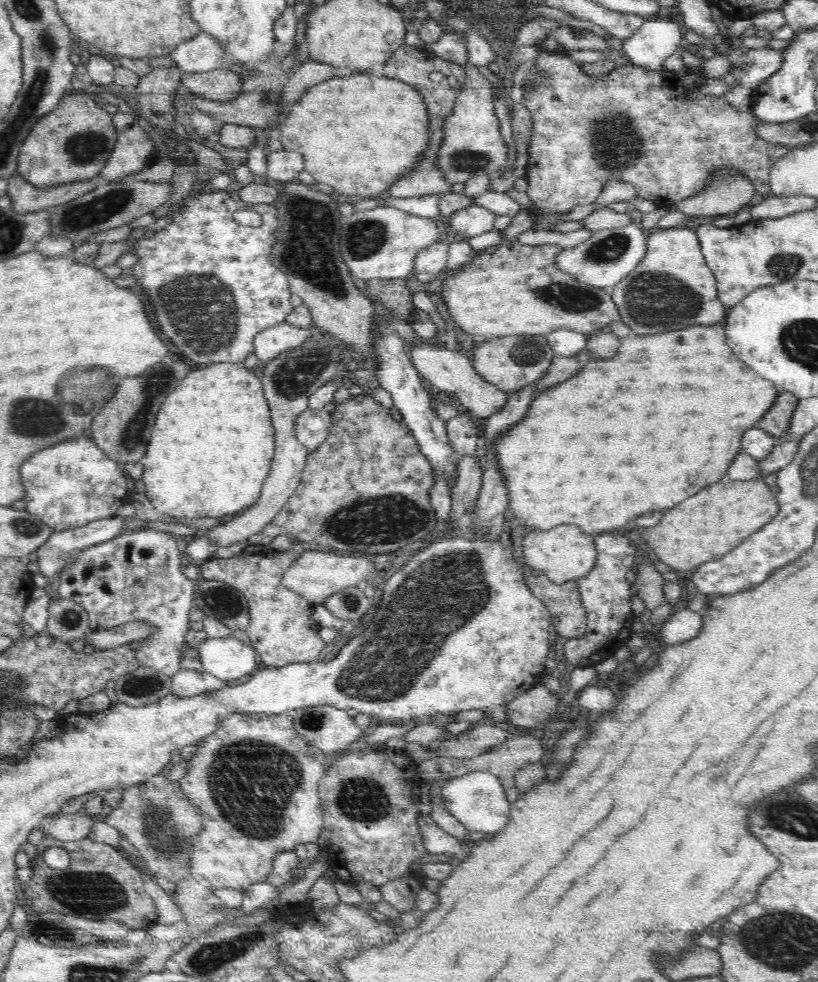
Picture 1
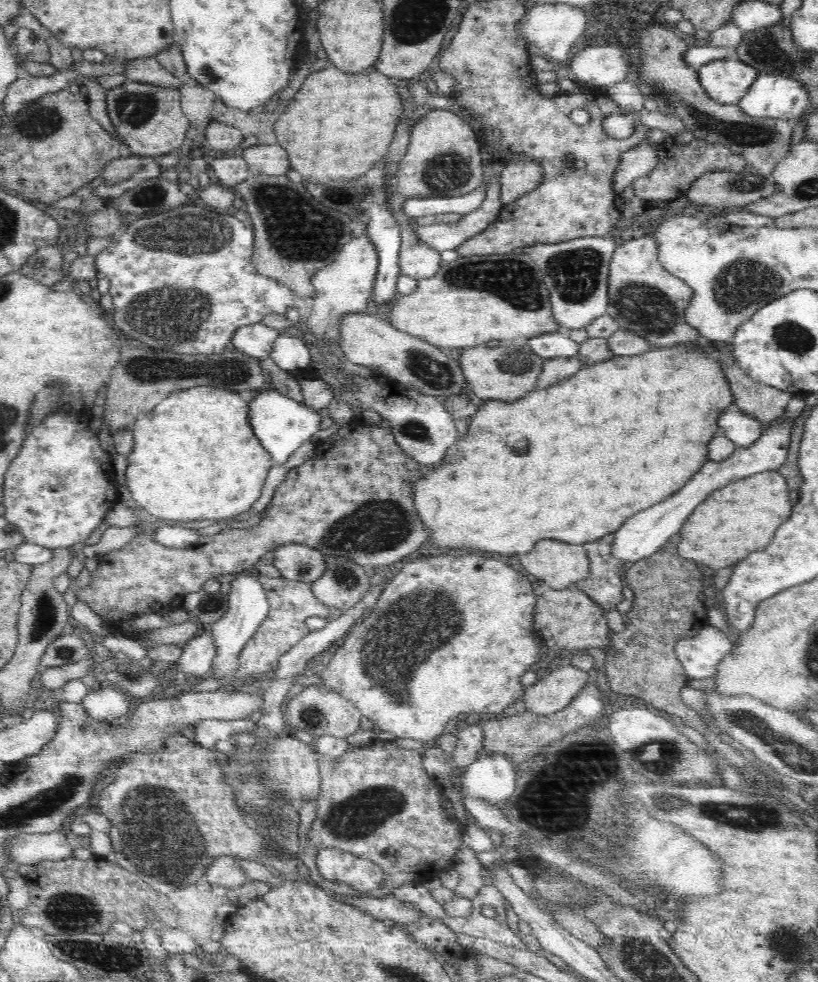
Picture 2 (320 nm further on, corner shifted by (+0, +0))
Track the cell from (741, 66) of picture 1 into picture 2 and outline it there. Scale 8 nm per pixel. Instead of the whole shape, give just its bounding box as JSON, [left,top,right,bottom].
[698,57,759,104]

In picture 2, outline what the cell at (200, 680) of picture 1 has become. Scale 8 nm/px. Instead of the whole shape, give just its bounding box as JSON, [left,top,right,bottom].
[177,628,216,680]

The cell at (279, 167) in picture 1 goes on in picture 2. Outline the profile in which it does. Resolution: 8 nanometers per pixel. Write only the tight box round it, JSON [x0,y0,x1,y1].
[239,143,291,176]

